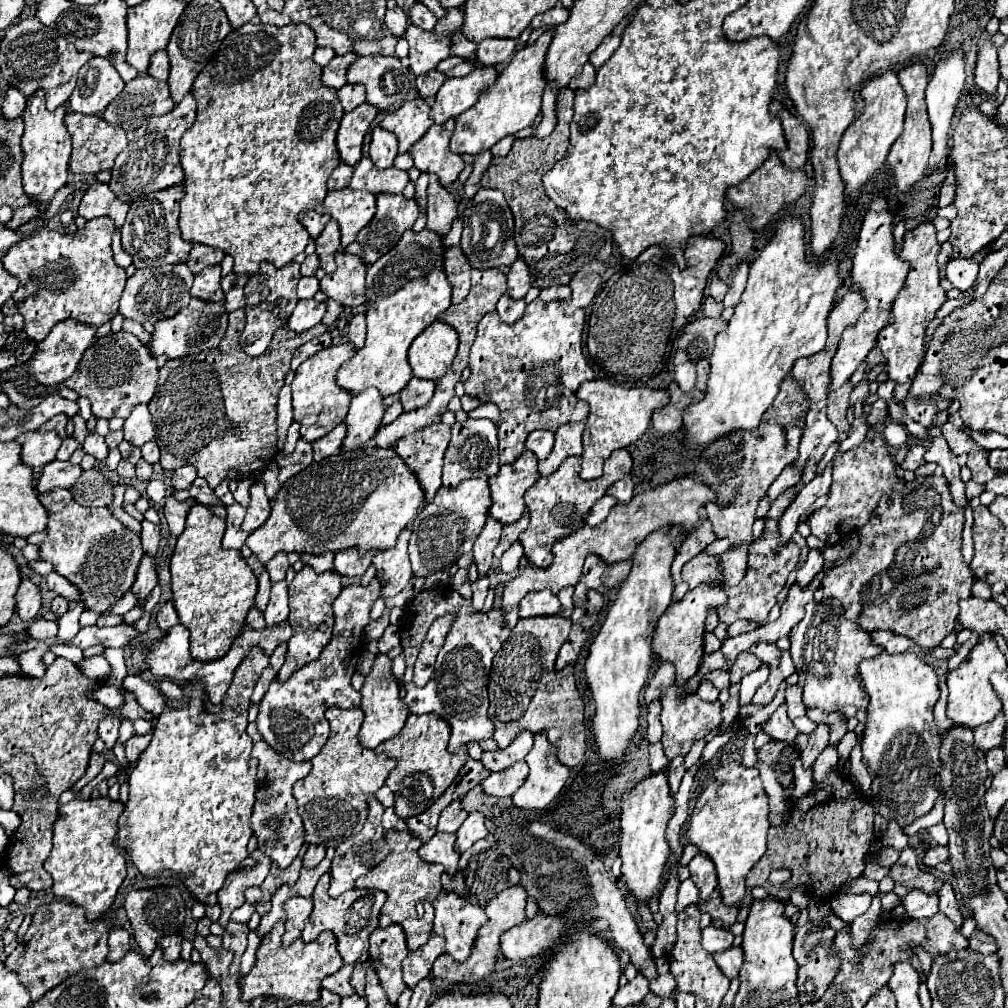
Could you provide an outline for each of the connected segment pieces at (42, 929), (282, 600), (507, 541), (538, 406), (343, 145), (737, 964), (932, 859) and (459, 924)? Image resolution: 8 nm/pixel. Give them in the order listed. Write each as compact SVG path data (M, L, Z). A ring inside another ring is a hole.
M53 901L49 905L37 907L33 921L23 935L23 941L7 957L5 965L21 975L19 979L29 987L31 1001L39 1001L49 989L63 983L65 979L103 965L109 951L109 931L109 919L87 921L83 909L79 909L77 905L71 905L67 901Z
M279 581L271 587L271 599L265 609L265 621L267 625L277 625L281 621L287 621L289 607L287 607L287 583Z
M527 511L521 515L519 521L513 521L513 523L503 525L503 535L501 535L499 545L495 547L495 553L493 553L493 555L499 559L499 557L501 557L501 555L511 547L511 543L519 539L519 533L521 533L527 525L529 525L529 513L527 513Z
M535 299L527 305L523 317L509 325L501 321L497 311L489 311L477 325L477 337L469 353L469 367L471 377L465 381L465 393L477 395L489 393L489 399L497 403L501 411L501 423L499 423L499 457L501 463L515 461L525 451L525 439L535 429L549 429L555 431L563 423L569 421L583 421L589 415L589 405L577 397L577 389L583 381L595 379L593 369L589 367L581 337L583 337L583 309L575 311L573 315L565 315L564 304L560 301L543 303Z
M361 103L353 111L345 113L341 119L341 127L337 131L337 149L341 153L341 161L347 165L355 165L361 161L363 137L375 119L379 109L369 103Z
M731 947L731 949L723 951L723 953L715 953L713 959L729 979L739 977L739 969L743 965L743 949L741 947Z
M935 845L935 847L931 847L931 849L925 853L923 863L929 865L929 867L935 867L937 863L943 863L943 861L947 861L947 859L949 859L949 849L947 849L945 845Z
M443 891L435 899L435 927L433 931L445 937L445 951L455 961L467 961L479 931L489 923L483 907L463 901L457 893Z

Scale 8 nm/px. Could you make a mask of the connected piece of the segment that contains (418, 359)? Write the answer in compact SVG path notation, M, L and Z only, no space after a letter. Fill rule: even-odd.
M443 321L431 323L423 333L415 337L409 347L409 363L413 375L419 379L441 379L457 353L457 333Z

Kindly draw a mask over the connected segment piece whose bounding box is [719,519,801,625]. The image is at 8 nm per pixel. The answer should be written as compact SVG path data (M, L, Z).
M767 519L767 523L765 523L765 537L759 537L751 545L753 545L753 549L749 555L747 575L737 587L733 587L729 591L729 603L723 609L719 609L719 621L727 623L727 625L731 625L737 619L765 623L769 617L769 611L775 605L777 593L785 587L785 581L787 581L789 573L795 569L799 553L801 553L801 549L795 543L783 541L779 537L777 521L773 521L773 519Z

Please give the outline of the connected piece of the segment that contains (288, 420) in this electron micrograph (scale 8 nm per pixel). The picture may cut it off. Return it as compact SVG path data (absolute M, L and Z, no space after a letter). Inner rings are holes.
M283 385L279 389L279 401L277 401L277 447L279 447L279 451L283 449L285 435L287 435L291 423L293 423L291 389L289 389L289 385Z

